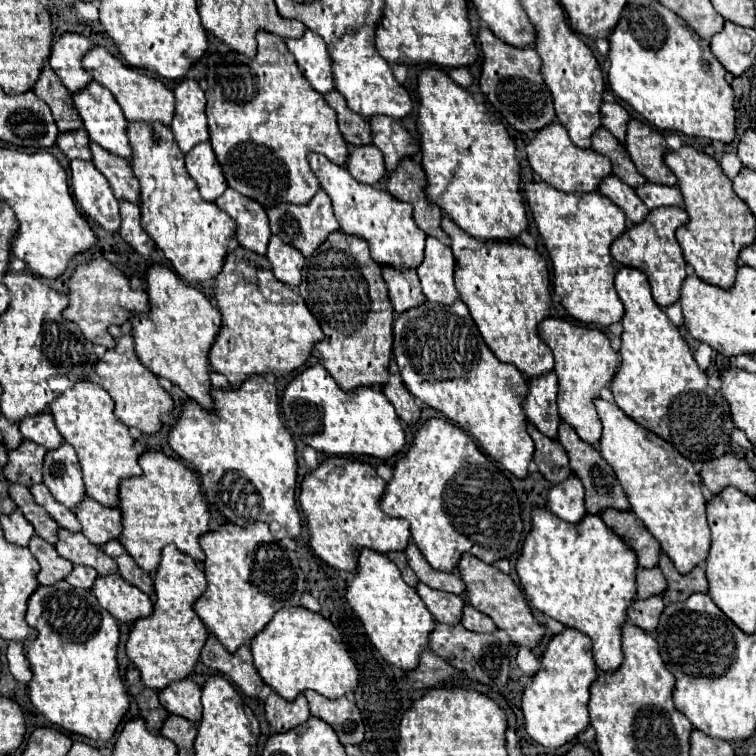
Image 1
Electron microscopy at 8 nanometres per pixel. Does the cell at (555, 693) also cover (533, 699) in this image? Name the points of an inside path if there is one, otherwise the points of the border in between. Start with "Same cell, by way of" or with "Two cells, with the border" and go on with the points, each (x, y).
Same cell, by way of (550, 698)

